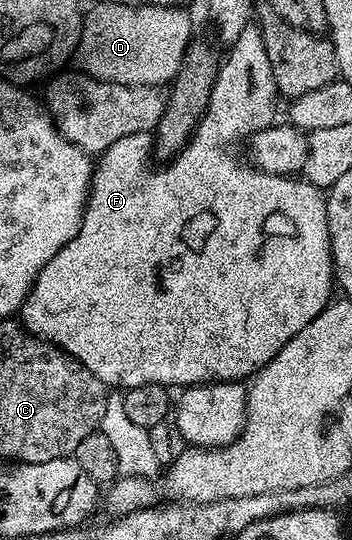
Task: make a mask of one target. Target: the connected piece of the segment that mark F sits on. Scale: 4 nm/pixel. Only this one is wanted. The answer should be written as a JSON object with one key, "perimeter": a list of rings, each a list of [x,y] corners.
{"perimeter":[[[249,24],[244,31],[237,37],[234,45],[231,47],[232,52],[221,61],[220,71],[216,77],[216,83],[212,86],[212,95],[208,101],[208,111],[204,113],[204,117],[200,119],[200,123],[196,125],[196,131],[192,134],[188,145],[184,147],[181,154],[177,154],[171,159],[161,170],[151,170],[148,167],[148,154],[153,153],[154,138],[151,133],[143,134],[142,132],[134,132],[134,136],[122,136],[122,140],[114,140],[114,144],[110,144],[110,148],[99,155],[98,161],[95,163],[92,171],[92,189],[88,191],[88,206],[84,209],[84,219],[80,225],[80,231],[74,236],[74,240],[70,240],[70,244],[66,244],[58,252],[58,256],[54,256],[54,260],[50,260],[50,264],[46,264],[42,268],[42,272],[36,277],[35,284],[32,285],[32,291],[28,293],[28,299],[25,300],[23,306],[18,311],[19,321],[23,327],[31,334],[35,334],[39,338],[44,338],[48,342],[60,347],[71,358],[77,358],[83,365],[86,366],[98,378],[104,382],[108,388],[127,388],[130,386],[141,386],[142,384],[154,384],[166,386],[169,388],[187,388],[190,386],[207,386],[213,382],[239,382],[251,379],[259,374],[260,369],[266,364],[270,364],[270,360],[274,360],[274,356],[278,356],[278,352],[282,352],[282,348],[290,340],[294,340],[294,336],[298,336],[298,332],[302,332],[302,328],[306,328],[306,324],[310,324],[310,320],[314,320],[314,316],[318,316],[328,307],[328,303],[333,301],[332,286],[334,290],[334,263],[332,261],[332,245],[330,244],[330,228],[328,227],[328,204],[325,195],[322,193],[321,187],[311,184],[303,184],[299,186],[296,183],[297,179],[292,176],[282,174],[267,174],[265,170],[261,170],[251,164],[239,162],[236,157],[239,156],[240,150],[242,154],[242,146],[245,139],[256,133],[258,124],[268,124],[273,121],[272,118],[276,114],[276,98],[278,99],[278,91],[274,84],[274,76],[270,68],[270,56],[266,56],[266,44],[260,35],[260,27],[256,24]]]}

